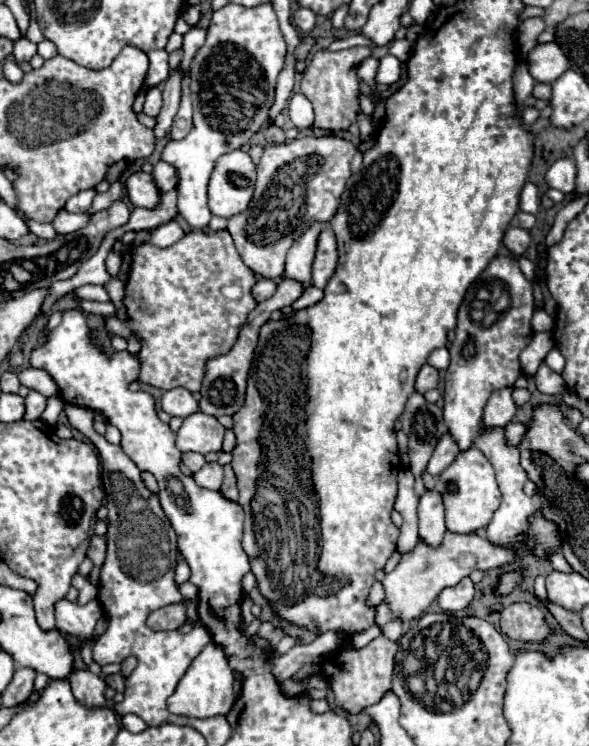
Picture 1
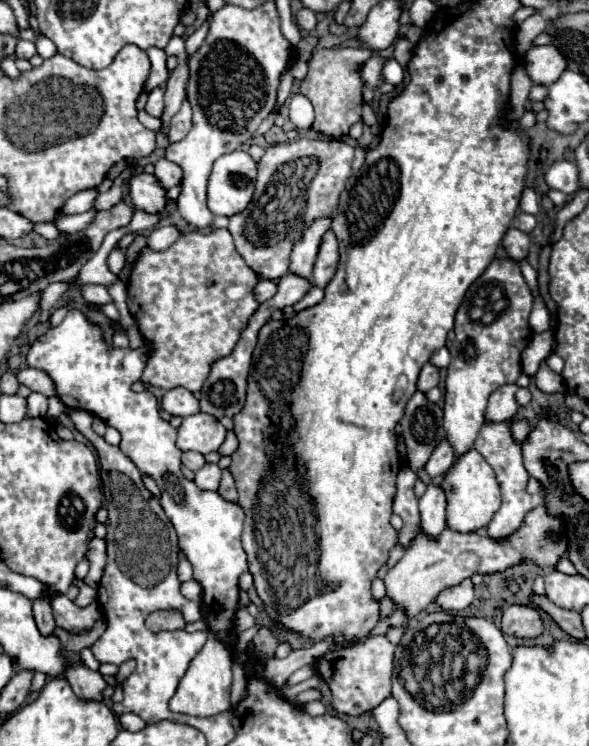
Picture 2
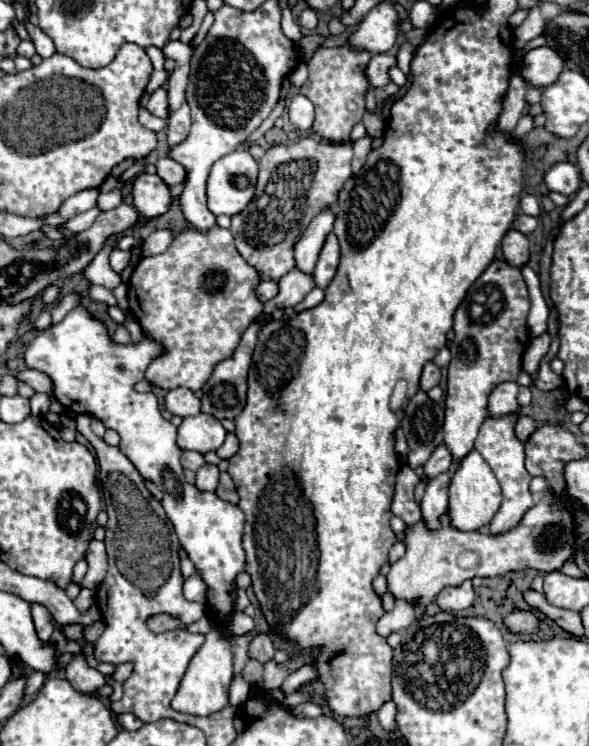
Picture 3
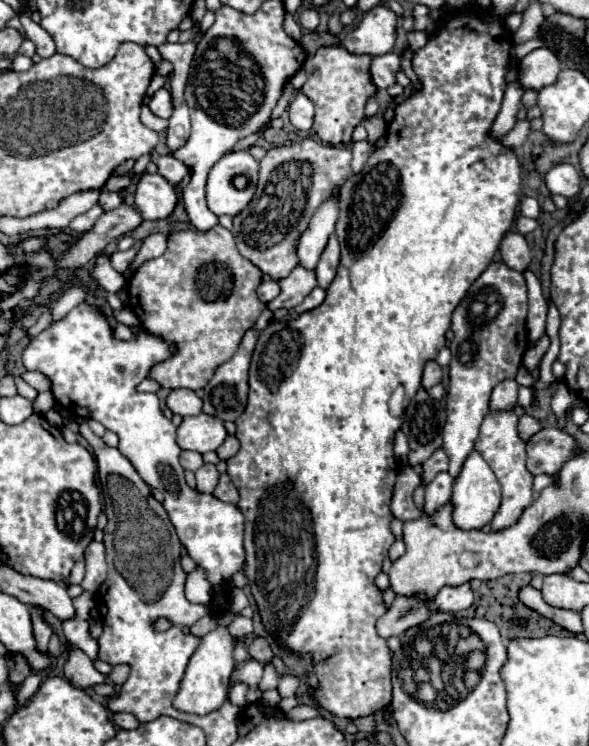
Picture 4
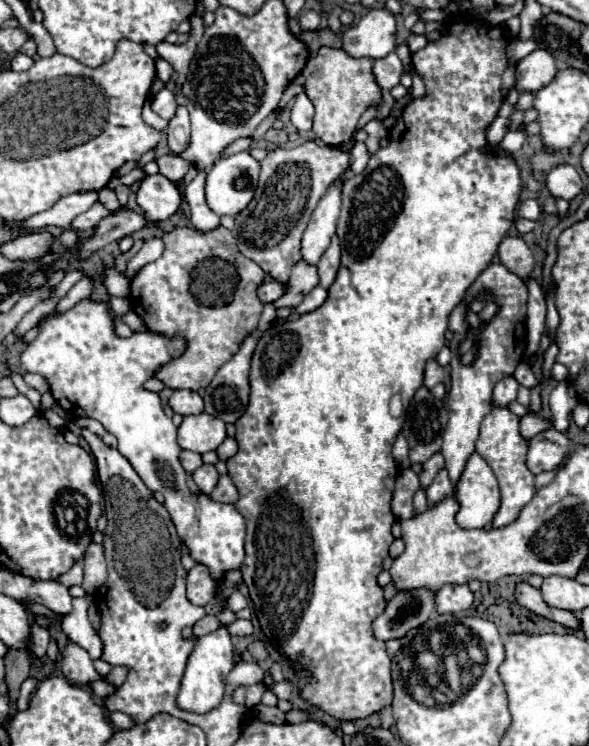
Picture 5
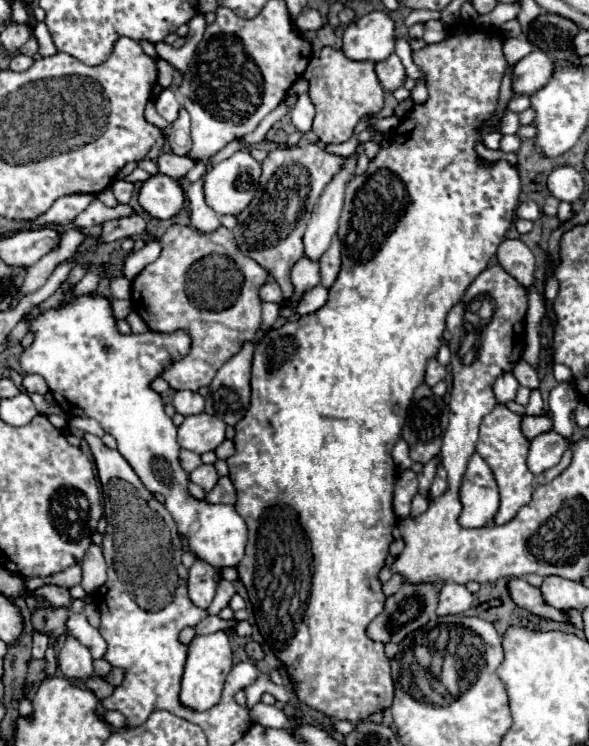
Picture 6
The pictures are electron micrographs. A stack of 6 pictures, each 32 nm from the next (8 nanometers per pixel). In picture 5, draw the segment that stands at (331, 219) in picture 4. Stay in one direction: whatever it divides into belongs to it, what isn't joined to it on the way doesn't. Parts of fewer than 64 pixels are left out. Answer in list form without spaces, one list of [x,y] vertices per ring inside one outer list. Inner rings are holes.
[[[340,180],[340,184],[332,184],[332,188],[328,188],[328,192],[324,194],[324,200],[320,200],[320,204],[316,206],[316,212],[312,214],[312,220],[308,222],[308,228],[302,236],[302,258],[308,264],[318,264],[320,256],[326,252],[330,238],[336,234],[336,224],[338,224],[338,214],[340,214],[340,204],[342,204],[342,184],[344,180]]]

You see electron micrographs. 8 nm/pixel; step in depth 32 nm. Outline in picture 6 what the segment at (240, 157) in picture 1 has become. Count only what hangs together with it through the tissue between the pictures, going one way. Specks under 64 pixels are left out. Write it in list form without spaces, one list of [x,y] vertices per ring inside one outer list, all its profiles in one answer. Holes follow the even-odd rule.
[[[238,150],[218,166],[214,166],[206,176],[204,176],[204,196],[206,204],[216,212],[216,214],[230,214],[236,216],[240,214],[254,198],[258,180],[260,180],[260,162],[256,162],[248,150]]]

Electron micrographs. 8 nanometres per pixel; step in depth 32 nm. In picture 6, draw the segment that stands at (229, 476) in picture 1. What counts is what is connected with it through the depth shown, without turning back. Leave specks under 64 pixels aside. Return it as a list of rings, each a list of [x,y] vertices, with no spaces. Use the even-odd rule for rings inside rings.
[[[220,478],[216,486],[206,494],[206,500],[210,504],[234,504],[236,502],[236,490],[230,482],[230,478]]]

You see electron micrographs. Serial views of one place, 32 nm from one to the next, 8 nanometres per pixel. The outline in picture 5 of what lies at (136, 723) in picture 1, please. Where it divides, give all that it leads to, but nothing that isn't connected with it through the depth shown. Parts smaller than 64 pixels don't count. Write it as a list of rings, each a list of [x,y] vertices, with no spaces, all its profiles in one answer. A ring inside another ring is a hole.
[[[112,712],[112,714],[108,714],[108,720],[112,720],[114,728],[118,728],[118,730],[124,730],[124,728],[132,728],[132,726],[134,726],[132,718],[126,716],[126,714],[122,714],[122,712]]]

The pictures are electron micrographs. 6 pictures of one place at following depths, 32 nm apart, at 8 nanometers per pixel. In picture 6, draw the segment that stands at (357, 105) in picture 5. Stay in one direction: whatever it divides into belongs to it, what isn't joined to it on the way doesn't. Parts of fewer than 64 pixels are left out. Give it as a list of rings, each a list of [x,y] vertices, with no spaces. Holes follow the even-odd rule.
[[[322,48],[318,58],[312,58],[304,78],[310,80],[310,100],[316,106],[312,132],[324,144],[340,144],[350,140],[362,116],[376,116],[384,106],[384,88],[374,72],[372,62],[354,62],[342,50]]]

